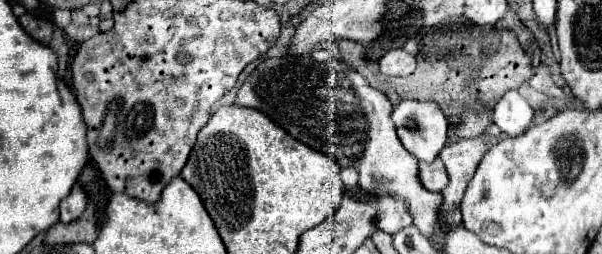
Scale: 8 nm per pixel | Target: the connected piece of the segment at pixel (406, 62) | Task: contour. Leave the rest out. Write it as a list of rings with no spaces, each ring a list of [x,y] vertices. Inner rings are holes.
[[[390,49],[384,57],[380,57],[378,67],[384,75],[406,77],[410,75],[410,53],[406,53],[404,49]]]

